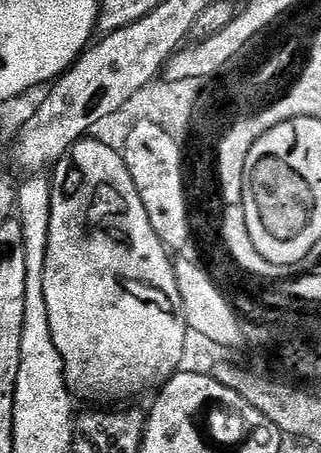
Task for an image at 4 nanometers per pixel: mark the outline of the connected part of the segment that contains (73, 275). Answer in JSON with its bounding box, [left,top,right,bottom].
[43,136,187,399]

